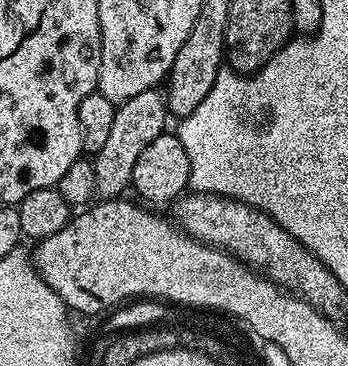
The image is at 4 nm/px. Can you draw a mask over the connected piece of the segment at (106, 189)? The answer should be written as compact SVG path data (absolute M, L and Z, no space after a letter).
M153 88L146 92L138 92L130 100L119 103L116 107L114 125L110 127L110 137L106 145L94 156L94 172L98 176L97 195L101 199L114 198L125 193L132 185L132 173L138 155L158 136L165 133L164 126L170 119L170 111L165 98L159 89Z

